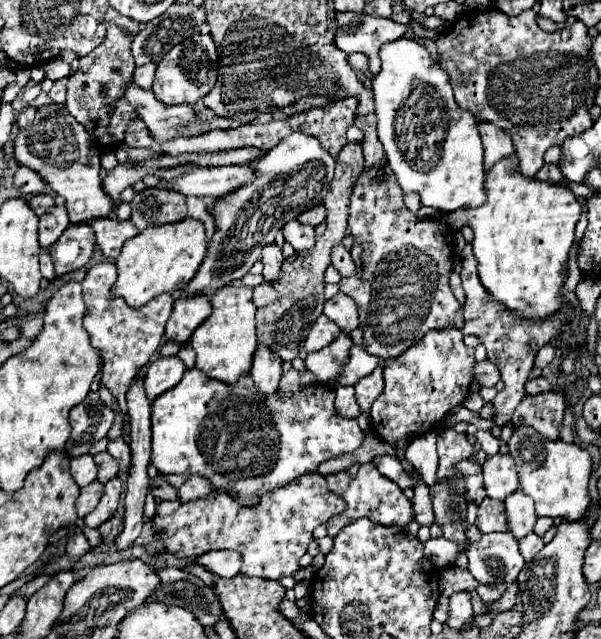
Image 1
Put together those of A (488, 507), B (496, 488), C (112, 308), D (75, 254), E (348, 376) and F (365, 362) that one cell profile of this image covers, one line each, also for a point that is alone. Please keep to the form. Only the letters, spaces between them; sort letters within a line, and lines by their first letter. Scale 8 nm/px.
A
B
C
D
E F

